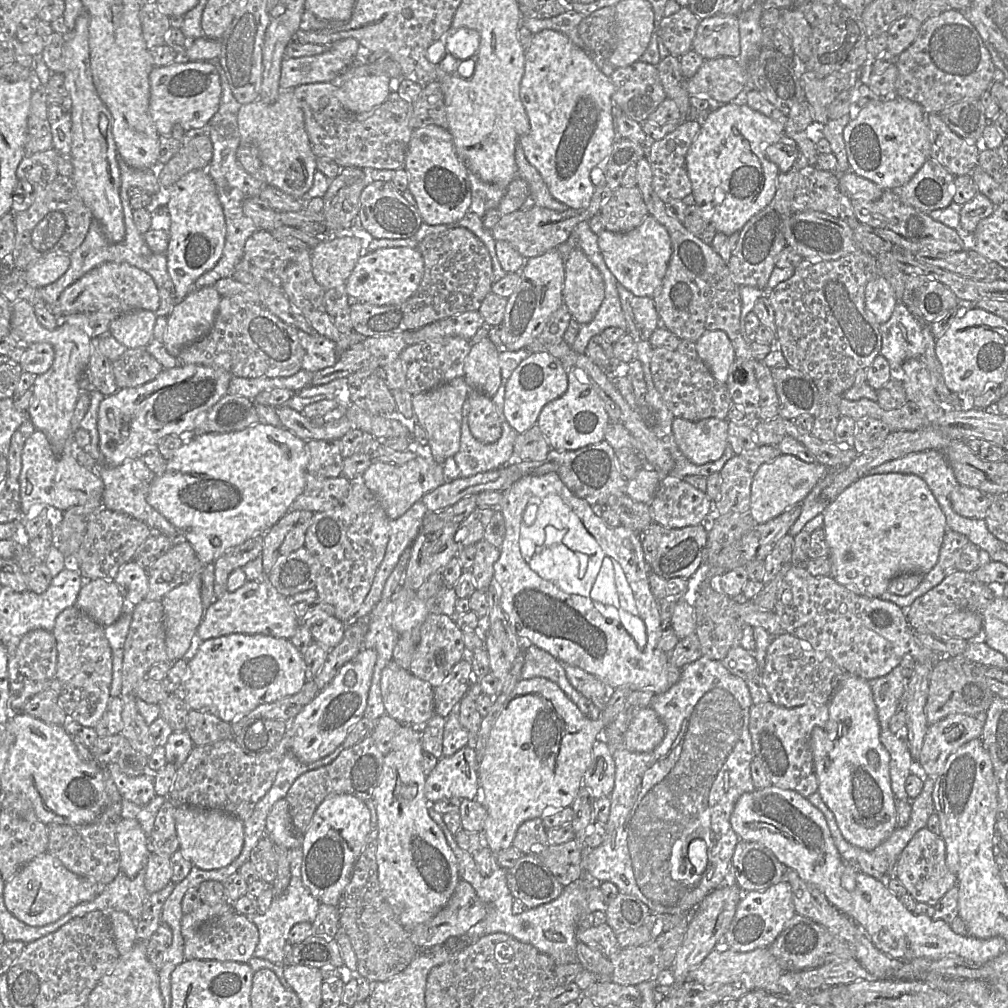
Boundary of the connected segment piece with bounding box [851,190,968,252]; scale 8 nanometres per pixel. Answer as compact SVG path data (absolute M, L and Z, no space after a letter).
M884 190L877 200L852 199L851 204L859 223L878 229L880 236L911 252L921 249L959 252L968 247L968 242L963 239L962 233L958 233L954 228L935 221L926 213L904 204L891 190Z

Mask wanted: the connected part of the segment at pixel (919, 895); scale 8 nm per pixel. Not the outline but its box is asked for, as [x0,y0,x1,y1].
[895,827,957,906]

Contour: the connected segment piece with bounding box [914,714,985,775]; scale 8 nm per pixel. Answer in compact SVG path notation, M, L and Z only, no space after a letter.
M949 715L928 728L915 771L939 775L948 757L967 742L982 739L985 717Z

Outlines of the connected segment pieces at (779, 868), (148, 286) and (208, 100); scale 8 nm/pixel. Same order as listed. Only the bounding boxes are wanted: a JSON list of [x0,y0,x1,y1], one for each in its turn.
[[732,840,786,891],[51,262,159,316],[149,59,220,136]]

